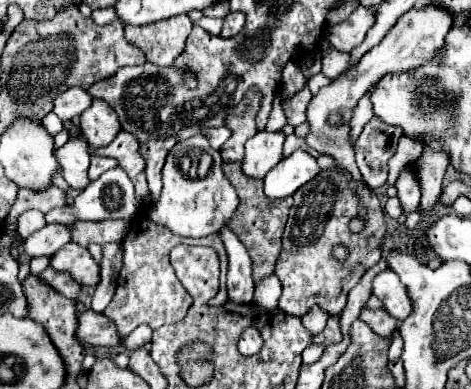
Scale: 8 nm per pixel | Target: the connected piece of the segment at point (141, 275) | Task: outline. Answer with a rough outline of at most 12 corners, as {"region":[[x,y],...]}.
{"region":[[139,214],[105,316],[123,338],[179,322],[191,296],[169,264],[177,244],[227,252],[219,234],[175,236]]}

